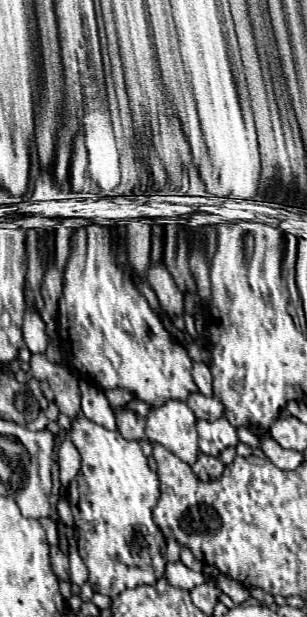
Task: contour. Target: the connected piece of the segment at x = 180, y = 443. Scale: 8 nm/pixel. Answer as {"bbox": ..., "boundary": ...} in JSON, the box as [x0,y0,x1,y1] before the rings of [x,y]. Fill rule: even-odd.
{"bbox":[147,400,197,464],"boundary":[[[171,400],[161,408],[153,408],[147,416],[147,440],[163,444],[169,452],[181,458],[187,464],[195,464],[197,448],[197,430],[195,414],[187,408],[185,402]]]}

